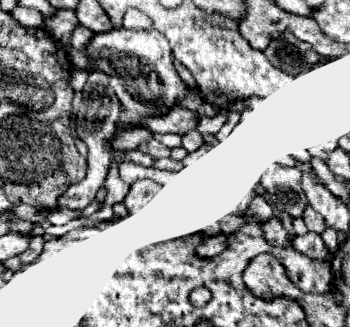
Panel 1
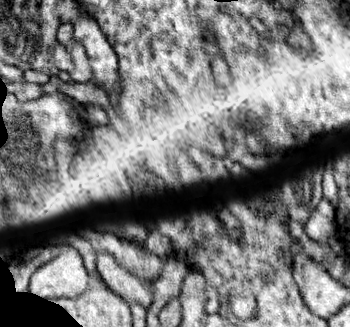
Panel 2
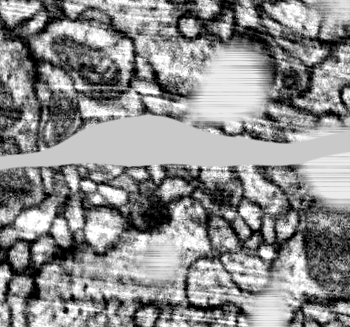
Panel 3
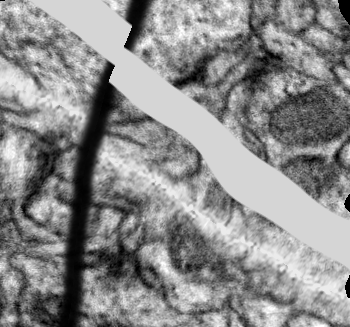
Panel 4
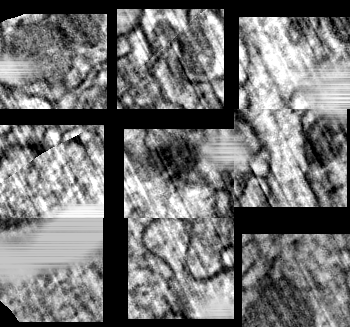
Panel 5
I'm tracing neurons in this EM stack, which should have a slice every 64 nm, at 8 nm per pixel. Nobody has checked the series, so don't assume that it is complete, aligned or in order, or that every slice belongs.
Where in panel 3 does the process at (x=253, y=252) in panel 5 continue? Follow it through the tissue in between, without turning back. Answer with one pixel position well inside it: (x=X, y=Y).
(x=268, y=232)

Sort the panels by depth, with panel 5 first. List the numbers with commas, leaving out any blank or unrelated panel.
5, 3, 1, 4, 2

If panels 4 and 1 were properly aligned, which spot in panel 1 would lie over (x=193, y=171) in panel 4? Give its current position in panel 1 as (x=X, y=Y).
(x=117, y=152)

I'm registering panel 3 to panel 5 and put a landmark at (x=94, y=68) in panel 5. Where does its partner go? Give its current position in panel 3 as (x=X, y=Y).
(x=36, y=134)

